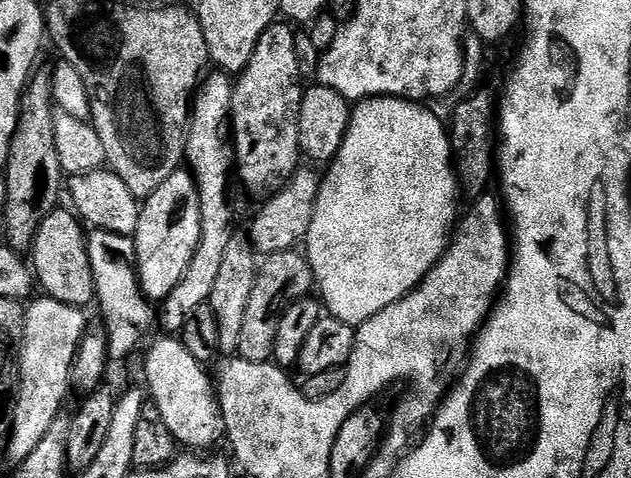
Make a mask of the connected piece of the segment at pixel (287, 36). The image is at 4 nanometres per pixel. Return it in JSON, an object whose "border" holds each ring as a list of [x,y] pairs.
{"border":[[[274,23],[266,27],[266,31],[262,31],[254,47],[254,55],[250,55],[250,63],[246,63],[246,67],[235,78],[232,86],[230,136],[234,142],[234,169],[239,180],[241,177],[248,184],[250,192],[264,193],[263,195],[271,194],[274,187],[283,186],[302,165],[298,143],[298,115],[305,86],[298,71],[298,51],[294,51],[297,30],[291,24],[280,24]]]}

